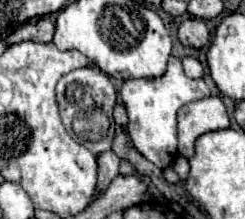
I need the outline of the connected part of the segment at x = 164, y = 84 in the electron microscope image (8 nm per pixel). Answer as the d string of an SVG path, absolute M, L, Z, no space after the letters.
M170 57L164 77L158 77L152 81L144 81L144 79L124 81L119 96L130 117L126 131L134 143L134 147L148 161L152 161L158 169L166 169L170 165L170 161L174 161L178 155L178 151L176 151L176 147L178 147L178 135L176 135L178 109L190 101L204 99L208 95L210 95L210 89L204 83L204 79L190 79L184 75L180 57Z

